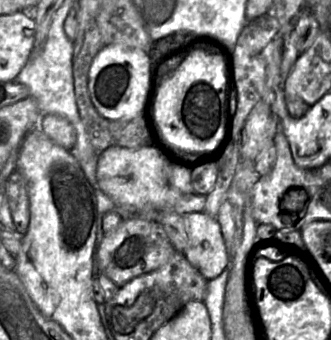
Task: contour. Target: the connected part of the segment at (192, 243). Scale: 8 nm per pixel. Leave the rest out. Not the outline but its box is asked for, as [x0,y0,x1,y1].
[183,212,230,281]

